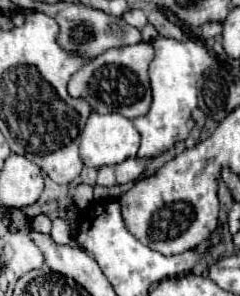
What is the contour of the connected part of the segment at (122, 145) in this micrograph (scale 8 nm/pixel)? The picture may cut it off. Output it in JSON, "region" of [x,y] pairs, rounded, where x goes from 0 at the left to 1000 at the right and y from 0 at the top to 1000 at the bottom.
{"region":[[[383,378],[375,385],[358,432],[342,446],[342,473],[333,473],[333,527],[358,561],[425,568],[433,554],[500,554],[525,534],[558,534],[575,500],[583,500],[583,453],[567,446],[550,405],[500,392],[492,378],[467,378],[467,385]]]}

